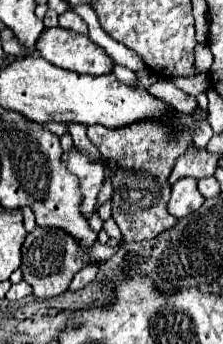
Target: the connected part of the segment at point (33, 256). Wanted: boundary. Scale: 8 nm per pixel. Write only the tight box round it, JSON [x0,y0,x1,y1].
[20,227,116,297]

